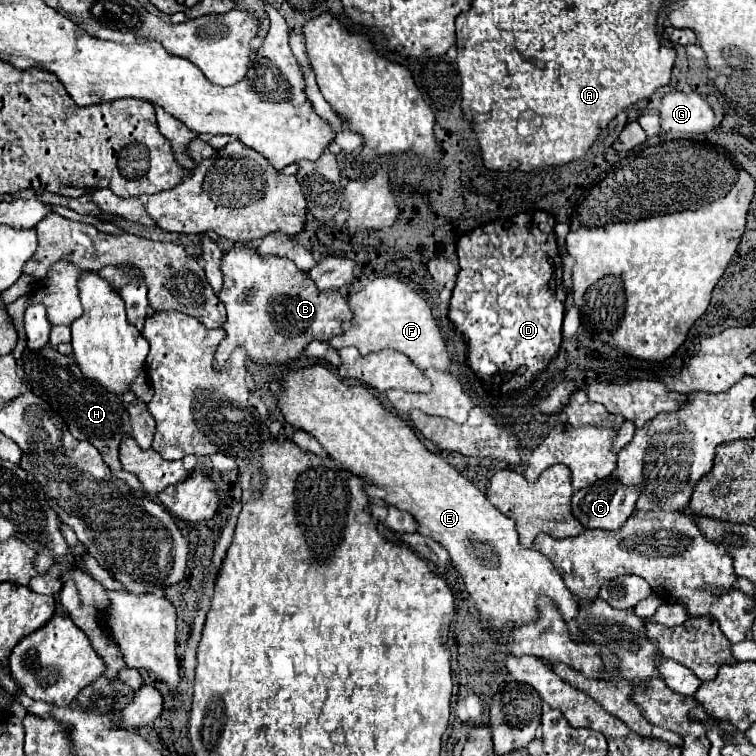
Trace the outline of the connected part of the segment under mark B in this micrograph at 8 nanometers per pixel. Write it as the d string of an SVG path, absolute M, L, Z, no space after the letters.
M231 248L221 262L223 290L219 300L227 308L227 320L221 326L225 338L215 352L213 368L221 372L235 348L245 348L257 366L283 366L291 358L299 358L313 340L327 342L341 332L341 322L351 318L347 300L339 290L321 292L313 280L287 258L257 256L251 248Z

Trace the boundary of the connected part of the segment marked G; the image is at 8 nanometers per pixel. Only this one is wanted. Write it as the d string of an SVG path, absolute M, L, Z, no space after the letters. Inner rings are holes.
M667 92L659 116L661 128L673 138L709 134L715 128L715 114L697 92Z

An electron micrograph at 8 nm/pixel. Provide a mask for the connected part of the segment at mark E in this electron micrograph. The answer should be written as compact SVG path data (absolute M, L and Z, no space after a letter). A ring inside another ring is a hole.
M317 364L287 374L283 382L283 392L277 398L283 416L291 426L311 434L331 454L331 458L341 462L349 472L361 476L365 482L385 488L387 492L385 502L397 506L403 512L409 512L417 522L417 532L431 536L449 552L451 564L465 580L467 592L477 606L479 618L487 620L491 628L499 632L509 632L517 626L535 622L539 618L537 600L545 596L555 602L573 640L577 642L587 640L577 624L577 602L569 592L569 588L565 586L561 574L549 562L549 558L545 558L537 550L521 548L517 540L515 522L503 516L499 510L495 510L493 504L487 500L487 496L475 484L465 480L451 464L447 464L441 456L429 452L415 436L411 426L401 416L387 412L383 404L369 392L367 386L347 384L339 376L335 376L329 368Z

